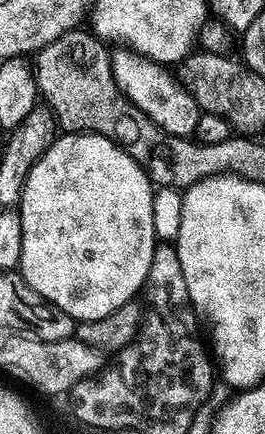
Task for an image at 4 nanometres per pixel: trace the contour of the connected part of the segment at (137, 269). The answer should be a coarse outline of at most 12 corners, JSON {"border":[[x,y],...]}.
{"border":[[64,133],[18,204],[18,268],[80,323],[141,294],[154,184]]}

